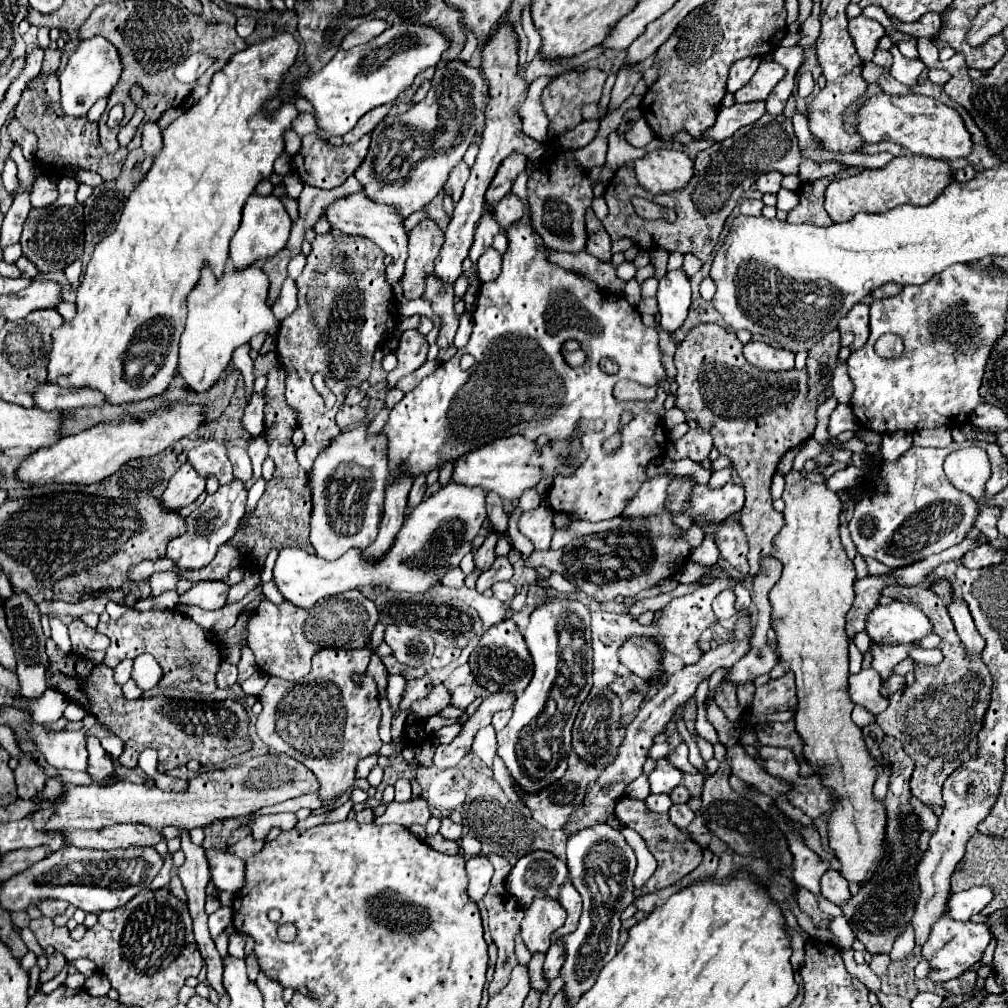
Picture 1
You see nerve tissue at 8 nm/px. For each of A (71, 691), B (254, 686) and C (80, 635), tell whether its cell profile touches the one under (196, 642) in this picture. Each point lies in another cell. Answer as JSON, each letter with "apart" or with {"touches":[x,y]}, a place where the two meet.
{"A":{"touches":[107,665]},"B":"apart","C":{"touches":[105,635]}}

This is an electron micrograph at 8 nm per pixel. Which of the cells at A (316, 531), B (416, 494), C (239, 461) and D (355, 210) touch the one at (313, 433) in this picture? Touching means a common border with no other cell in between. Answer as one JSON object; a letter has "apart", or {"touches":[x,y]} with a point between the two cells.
{"A":{"touches":[320,450]},"B":"apart","C":"apart","D":{"touches":[348,233]}}

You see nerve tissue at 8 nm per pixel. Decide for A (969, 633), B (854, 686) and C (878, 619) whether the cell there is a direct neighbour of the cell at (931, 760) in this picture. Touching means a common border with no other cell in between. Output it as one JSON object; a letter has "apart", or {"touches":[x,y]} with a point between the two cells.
{"A":{"touches":[958,635]},"B":{"touches":[883,710]},"C":{"touches":[919,609]}}

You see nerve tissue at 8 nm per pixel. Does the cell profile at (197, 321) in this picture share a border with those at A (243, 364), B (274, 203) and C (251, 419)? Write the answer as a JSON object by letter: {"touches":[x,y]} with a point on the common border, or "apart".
{"A":{"touches":[235,350]},"B":{"touches":[243,267]},"C":"apart"}

